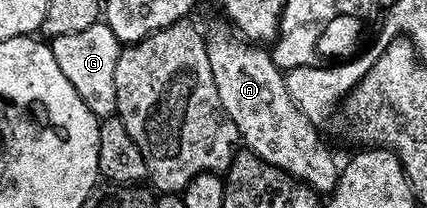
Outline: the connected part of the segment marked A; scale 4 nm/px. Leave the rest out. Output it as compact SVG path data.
M223 21L216 27L206 28L205 38L209 53L209 69L213 69L213 81L217 85L217 97L221 97L225 113L231 118L233 125L237 125L242 146L264 159L269 165L281 169L302 183L307 183L315 191L334 191L335 183L339 179L340 164L335 164L330 149L323 144L323 139L319 136L320 128L303 116L301 109L289 95L284 72L271 60L270 50L240 37L234 27Z

